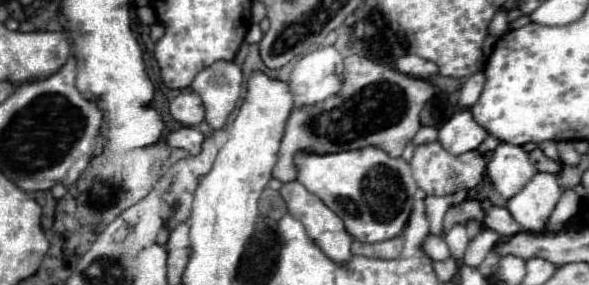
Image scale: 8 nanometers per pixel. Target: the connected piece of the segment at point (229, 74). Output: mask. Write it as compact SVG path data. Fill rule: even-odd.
M216 62L196 76L192 90L204 102L208 126L222 130L242 92L242 70L234 62Z

